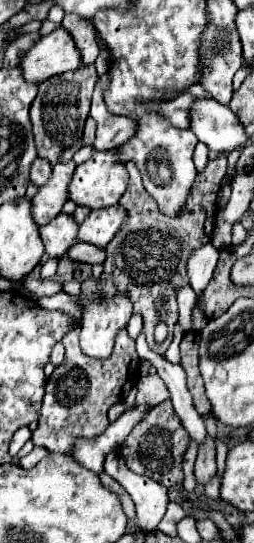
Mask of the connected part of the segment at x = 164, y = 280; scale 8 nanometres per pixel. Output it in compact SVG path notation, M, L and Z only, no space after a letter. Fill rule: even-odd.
M219 157L215 161L209 161L209 167L205 167L205 173L197 175L197 181L191 189L189 201L185 205L185 213L181 217L171 219L165 217L159 209L153 197L143 189L141 183L141 173L133 161L127 163L129 169L129 185L127 191L123 193L119 205L127 209L129 217L125 225L117 231L113 241L105 247L107 249L107 261L103 263L105 271L101 275L101 287L97 287L99 279L89 279L83 281L81 289L81 305L89 303L89 299L97 293L103 297L113 297L117 293L127 293L133 301L133 311L143 315L145 323L145 335L149 347L165 355L171 339L173 339L173 325L177 323L177 289L187 285L187 261L191 253L209 243L213 235L213 223L215 223L215 211L217 211L217 189L223 183L225 171L227 171L227 157ZM161 297L163 305L161 309L155 307L155 299ZM163 321L169 327L167 339L163 343L155 343L155 327L157 323Z

